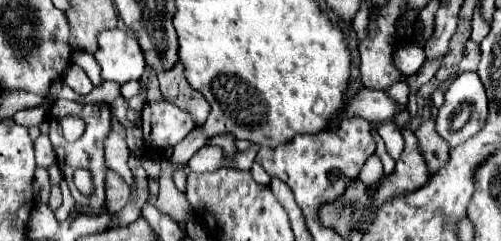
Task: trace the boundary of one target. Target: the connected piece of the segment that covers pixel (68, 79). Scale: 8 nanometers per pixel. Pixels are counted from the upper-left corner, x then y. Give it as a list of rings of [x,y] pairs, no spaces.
[[[69,64],[65,74],[63,74],[63,82],[71,88],[77,90],[79,94],[89,94],[89,90],[93,90],[91,80],[87,78],[87,74],[83,72],[83,68],[79,68],[77,64]]]

